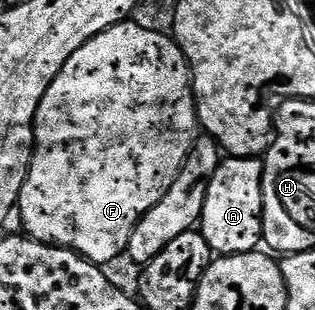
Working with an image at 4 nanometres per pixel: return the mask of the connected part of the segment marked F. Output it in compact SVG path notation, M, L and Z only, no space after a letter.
M135 21L117 23L104 33L92 37L60 69L56 81L48 85L48 93L40 101L40 109L36 109L34 118L34 156L28 169L28 177L20 189L20 197L16 208L17 218L22 218L21 230L29 238L50 243L53 247L63 247L69 251L75 251L77 255L83 255L88 261L99 265L107 265L113 259L123 258L126 255L126 246L136 229L138 222L172 189L172 181L180 173L184 161L190 156L190 151L194 147L194 142L200 137L198 125L198 110L194 104L194 85L190 81L190 66L184 57L184 53L178 48L177 43L169 34L161 35L158 31L153 31L150 27L141 27Z

